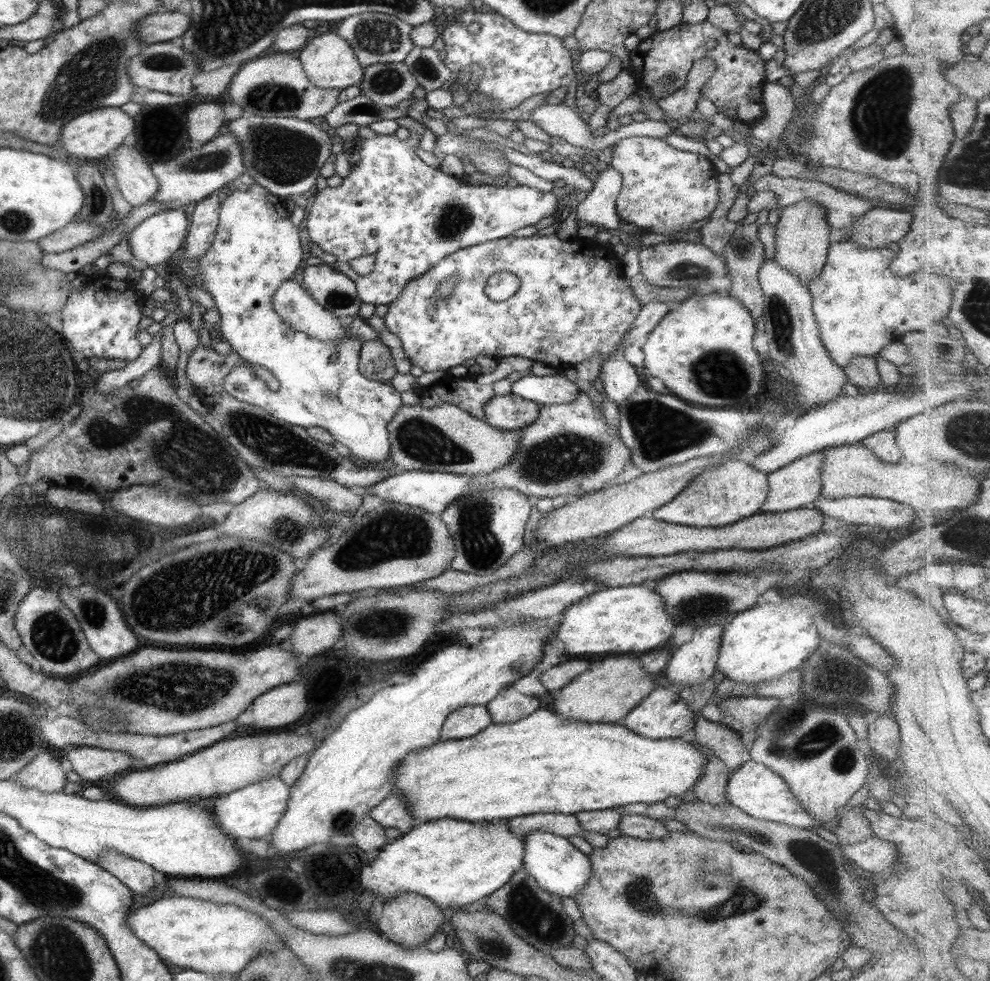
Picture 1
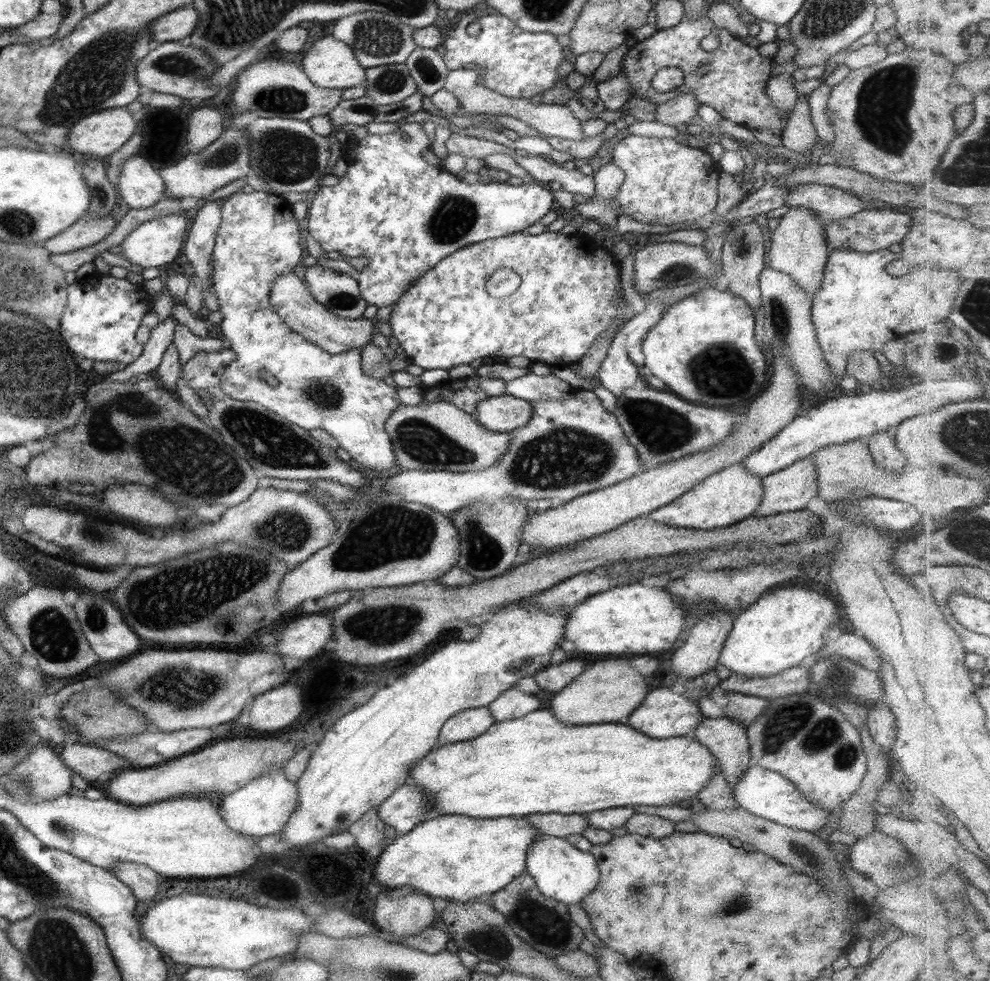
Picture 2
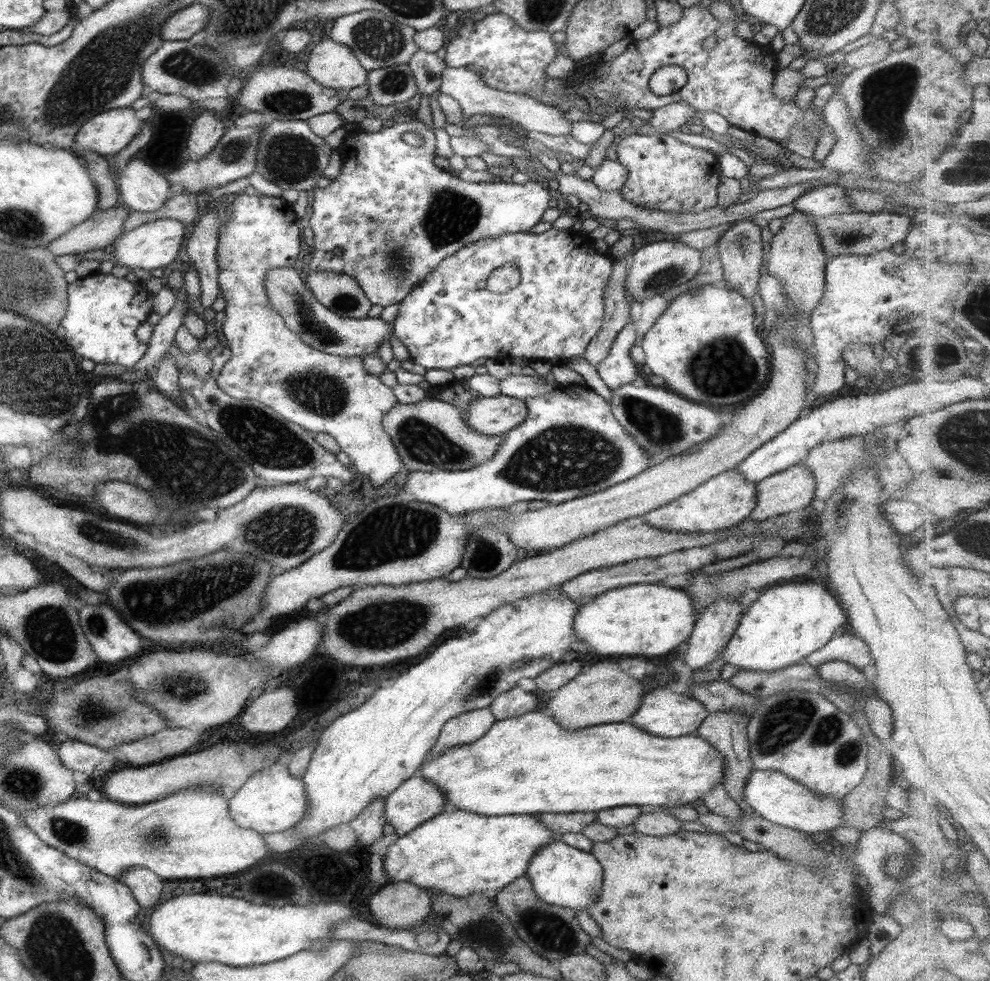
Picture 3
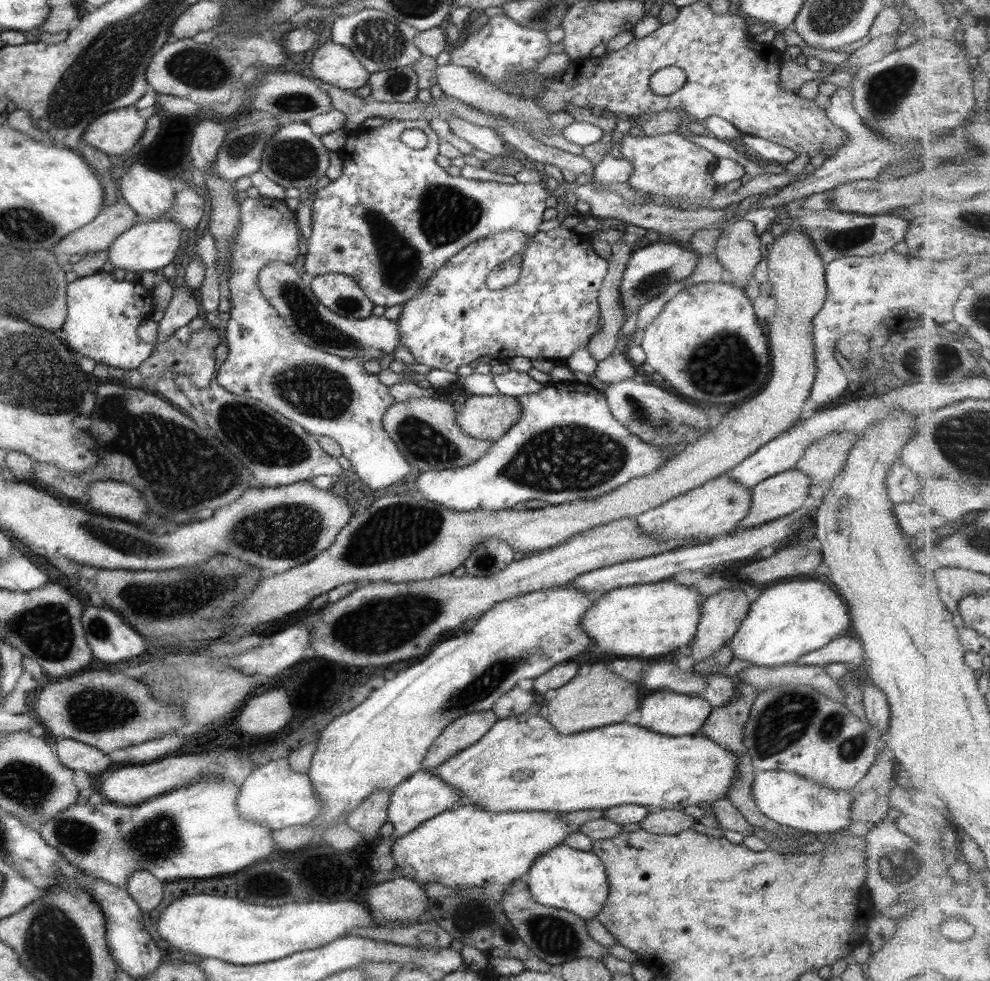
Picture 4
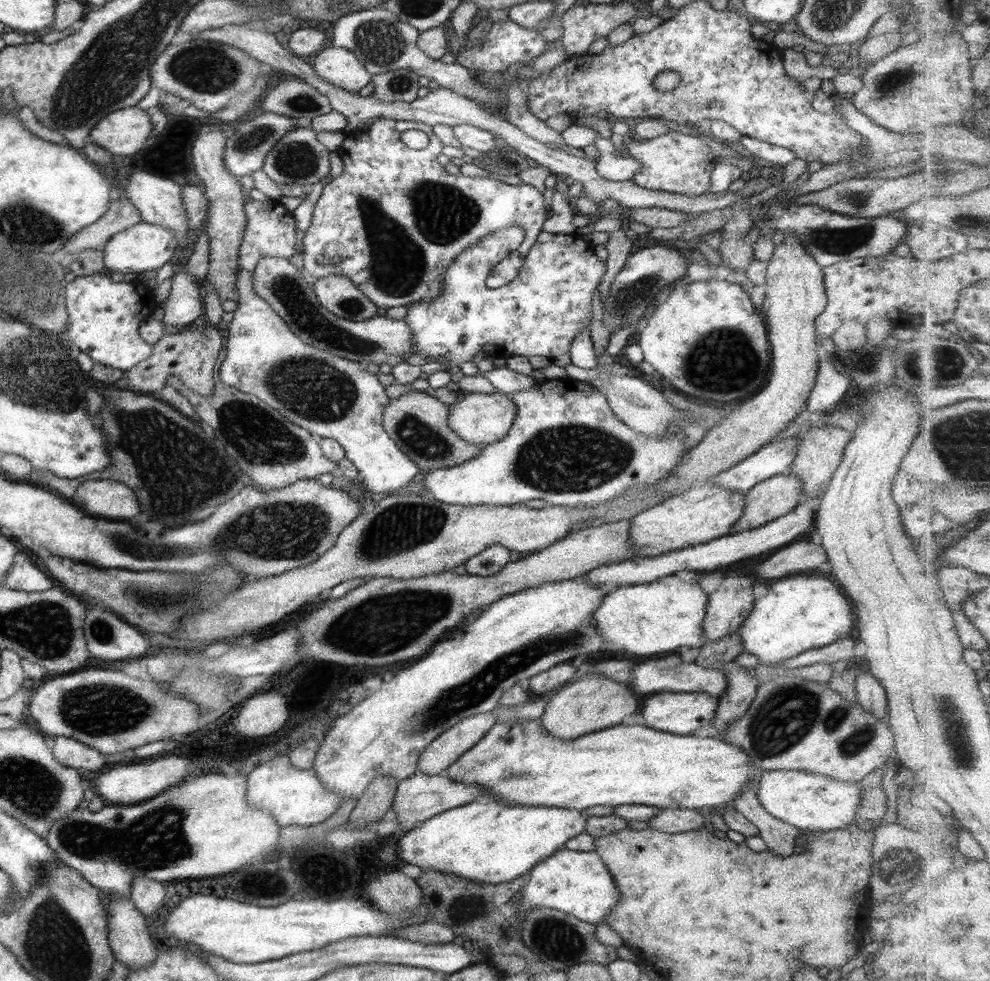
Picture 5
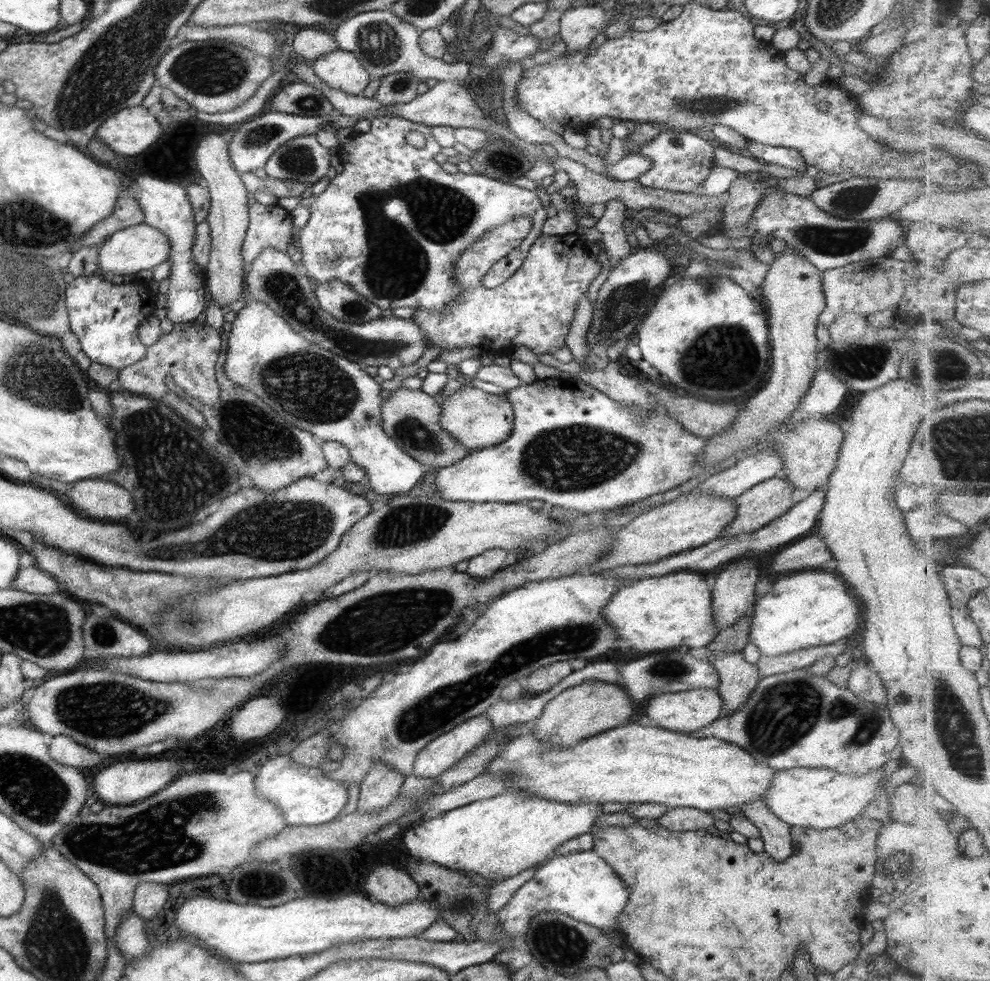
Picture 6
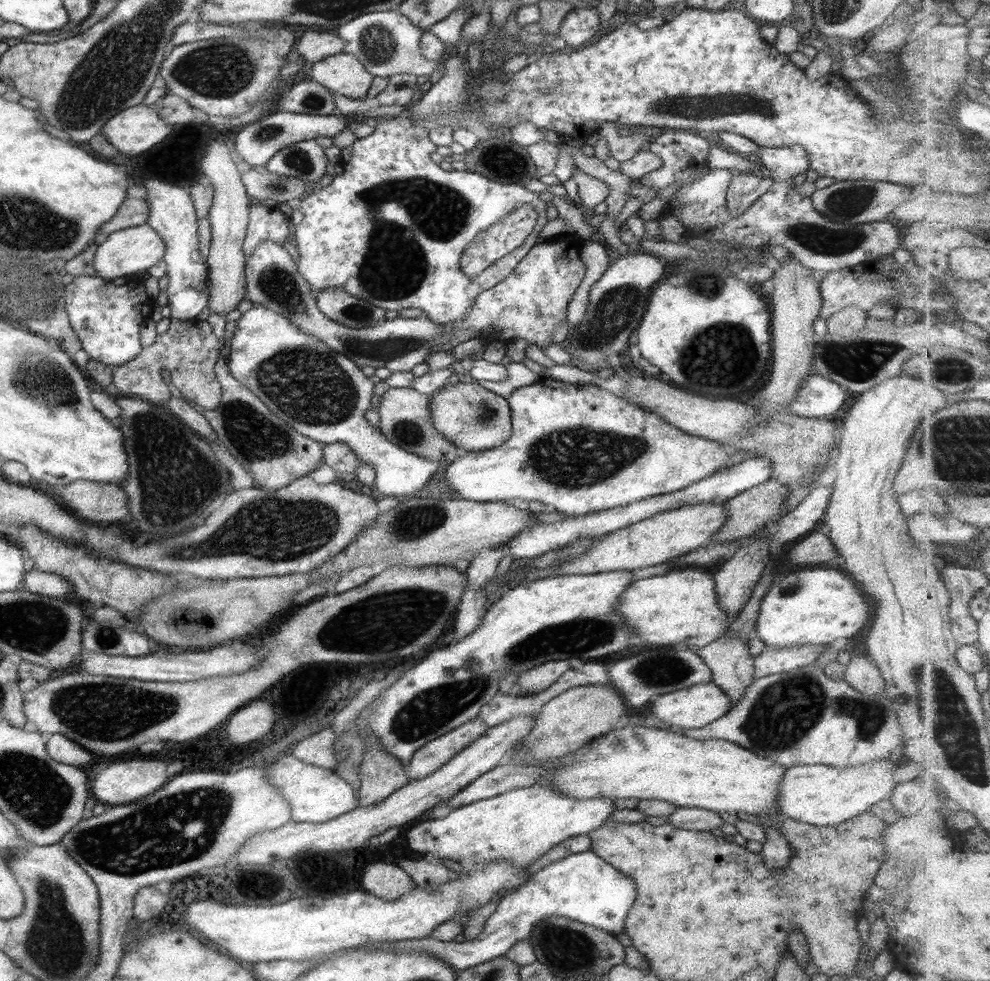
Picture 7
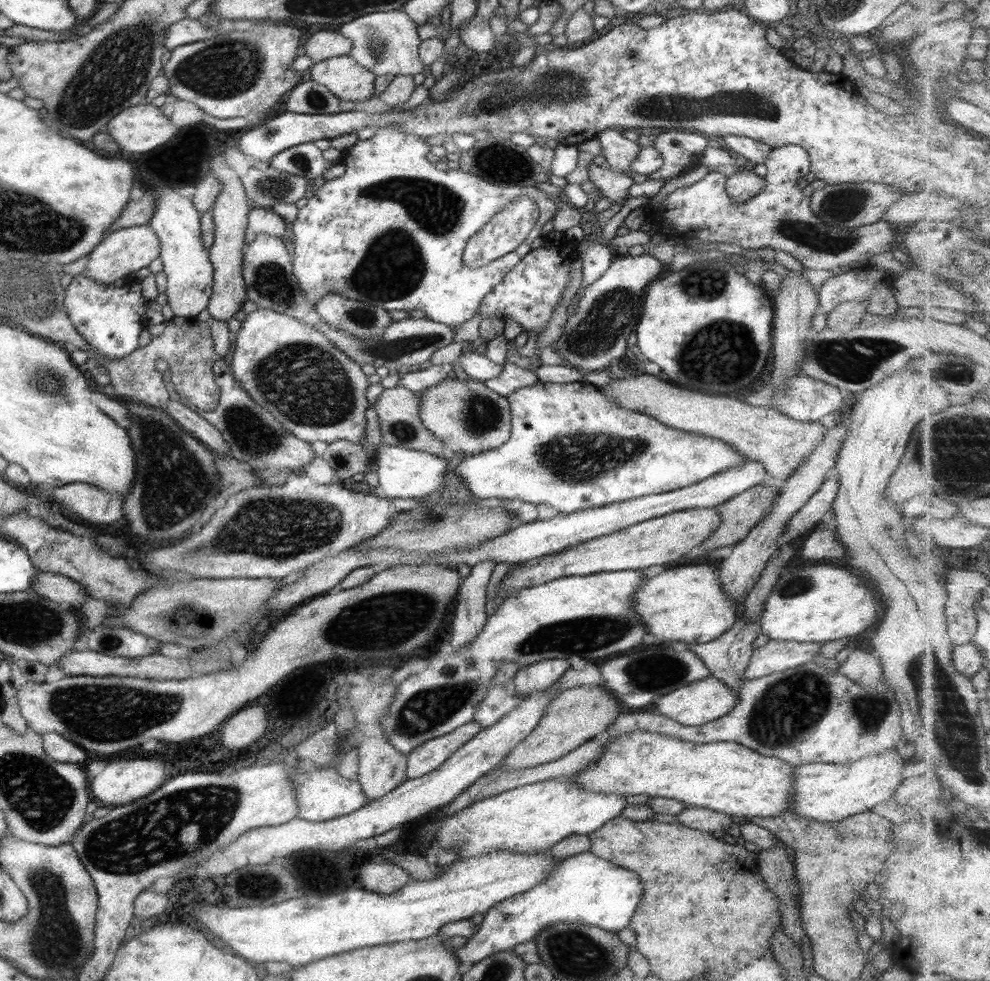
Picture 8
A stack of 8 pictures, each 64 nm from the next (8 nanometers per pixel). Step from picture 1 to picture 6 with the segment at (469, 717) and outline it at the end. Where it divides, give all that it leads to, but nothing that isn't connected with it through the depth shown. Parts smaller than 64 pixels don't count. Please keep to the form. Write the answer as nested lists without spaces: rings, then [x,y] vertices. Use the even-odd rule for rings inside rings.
[[[484,714],[460,722],[417,753],[411,773],[418,777],[436,778],[474,750],[491,728],[491,721]]]

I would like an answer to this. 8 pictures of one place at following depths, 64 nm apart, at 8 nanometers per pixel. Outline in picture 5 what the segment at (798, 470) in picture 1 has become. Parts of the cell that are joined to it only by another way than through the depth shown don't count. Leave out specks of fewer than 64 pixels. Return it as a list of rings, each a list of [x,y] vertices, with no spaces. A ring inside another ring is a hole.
[[[789,471],[754,484],[744,493],[743,514],[729,534],[759,528],[791,512],[801,491],[802,482]]]

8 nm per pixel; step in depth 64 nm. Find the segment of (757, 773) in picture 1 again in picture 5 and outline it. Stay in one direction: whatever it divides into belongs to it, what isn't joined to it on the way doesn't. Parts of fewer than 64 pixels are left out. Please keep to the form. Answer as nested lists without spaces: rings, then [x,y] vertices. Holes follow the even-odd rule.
[[[800,770],[763,771],[756,787],[757,800],[764,811],[800,831],[827,832],[844,828],[855,820],[860,801],[858,782],[831,780],[822,774]]]

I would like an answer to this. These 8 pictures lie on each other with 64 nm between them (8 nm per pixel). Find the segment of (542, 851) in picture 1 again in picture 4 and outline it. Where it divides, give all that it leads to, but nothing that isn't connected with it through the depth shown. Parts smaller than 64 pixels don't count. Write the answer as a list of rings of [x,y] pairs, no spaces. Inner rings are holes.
[[[561,843],[553,846],[549,852],[538,856],[527,871],[527,882],[532,899],[537,904],[559,910],[571,911],[579,919],[594,918],[606,899],[608,886],[602,862],[591,852],[573,850]]]

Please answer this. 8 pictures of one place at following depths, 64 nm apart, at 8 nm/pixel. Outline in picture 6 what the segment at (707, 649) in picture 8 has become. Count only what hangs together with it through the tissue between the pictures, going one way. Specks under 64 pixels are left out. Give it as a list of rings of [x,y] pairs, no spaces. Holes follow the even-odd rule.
[[[741,650],[722,652],[707,662],[718,674],[715,691],[723,702],[719,717],[737,712],[751,697],[753,689],[761,678],[758,668],[755,664],[743,660]]]

